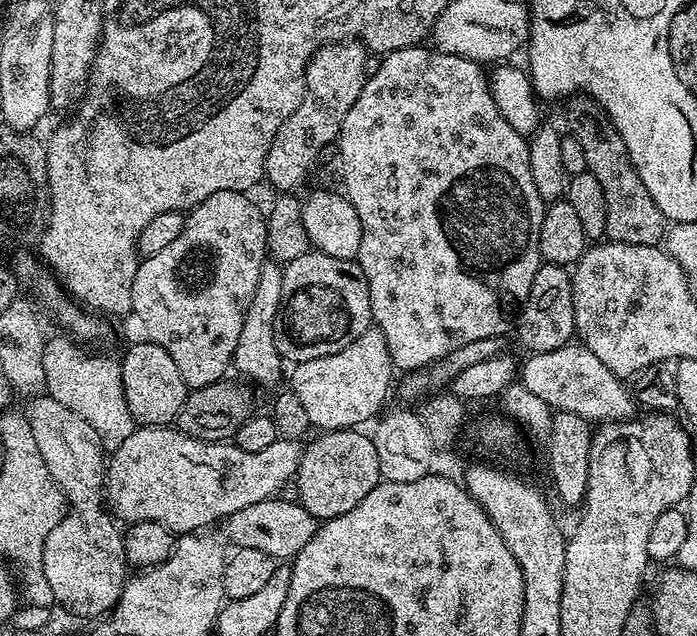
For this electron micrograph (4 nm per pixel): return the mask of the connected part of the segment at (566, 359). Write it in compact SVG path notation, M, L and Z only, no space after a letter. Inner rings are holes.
M569 342L558 350L534 352L529 360L519 365L518 380L523 388L530 390L534 398L542 398L548 407L557 412L578 414L589 422L630 420L637 415L638 404L633 393L624 389L625 381L616 376L596 355L582 343Z

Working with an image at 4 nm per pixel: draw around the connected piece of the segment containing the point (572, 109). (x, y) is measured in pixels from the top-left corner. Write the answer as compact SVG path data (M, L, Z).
M580 94L569 99L567 104L567 131L574 138L578 138L582 151L586 154L587 172L594 174L594 178L598 178L606 194L604 236L618 244L659 245L665 239L666 221L662 210L654 206L654 198L650 198L650 190L646 190L642 178L638 178L638 170L634 170L634 162L630 162L626 142L622 142L622 134L618 134L614 122L597 100Z

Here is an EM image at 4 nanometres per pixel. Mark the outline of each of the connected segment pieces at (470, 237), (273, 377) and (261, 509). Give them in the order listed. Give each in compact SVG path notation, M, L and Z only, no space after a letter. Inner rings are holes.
M417 46L387 53L380 65L371 69L370 75L358 94L358 102L350 106L340 127L338 149L340 148L340 172L344 175L343 195L354 206L362 226L362 246L358 263L370 290L370 306L375 327L386 338L390 358L397 369L412 372L415 368L425 368L435 360L443 360L454 350L466 346L466 342L478 342L478 338L503 337L515 321L520 306L534 286L534 274L538 274L542 263L538 234L542 230L545 200L534 187L530 174L530 150L525 137L518 134L506 123L506 118L498 114L494 106L492 86L487 71L477 61L467 60L454 54L437 52L435 47Z
M265 262L262 266L262 270L258 274L258 286L254 290L252 301L248 303L248 313L244 315L244 321L242 322L242 334L238 334L238 346L234 350L234 358L232 359L232 368L235 369L235 371L240 371L241 374L239 373L239 375L243 377L245 381L251 382L253 385L261 384L264 388L273 387L272 389L275 389L277 387L275 384L280 380L280 364L282 365L282 357L278 346L274 342L274 326L272 323L274 322L276 311L278 310L280 299L282 298L283 277L284 269L279 263Z
M273 498L254 502L254 506L246 506L243 510L230 514L226 527L229 536L227 539L232 539L236 548L262 550L262 554L270 554L277 562L288 562L297 556L306 542L310 542L310 538L314 538L318 521L296 500Z

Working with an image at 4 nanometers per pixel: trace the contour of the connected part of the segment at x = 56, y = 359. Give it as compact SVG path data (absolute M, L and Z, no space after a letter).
M64 334L59 335L49 335L42 350L42 374L47 395L62 402L62 406L74 410L74 414L82 414L82 418L86 418L86 422L98 430L98 438L104 443L105 449L122 446L122 442L130 438L138 425L126 406L119 359L86 356L75 348L77 345L73 339Z

